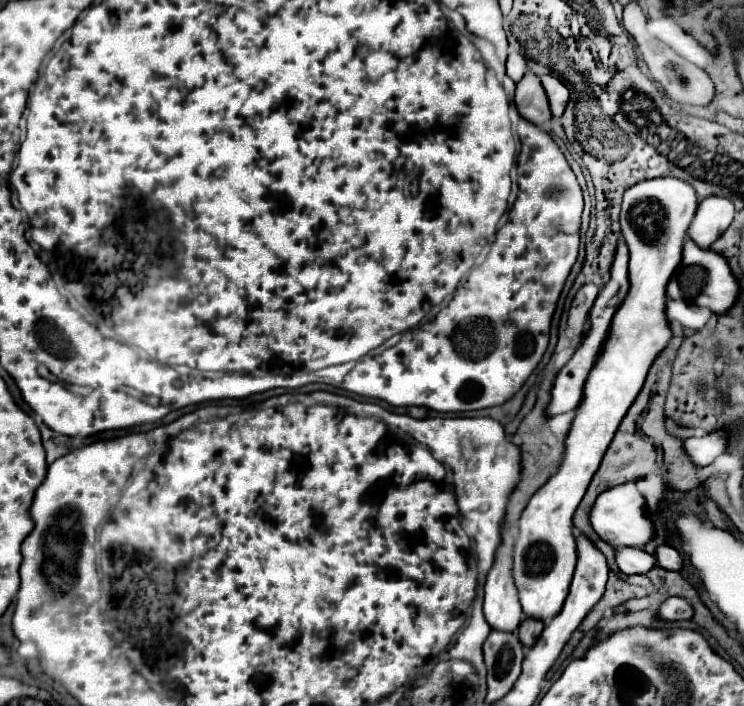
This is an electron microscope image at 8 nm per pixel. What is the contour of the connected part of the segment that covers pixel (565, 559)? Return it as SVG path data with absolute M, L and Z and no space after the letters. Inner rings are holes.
M657 178L657 180L645 180L635 184L623 194L623 208L621 208L621 232L625 236L625 242L629 246L629 296L621 304L621 308L613 316L609 340L605 342L605 348L601 356L597 358L583 390L583 402L581 408L577 410L569 436L567 436L567 450L561 468L549 478L549 482L535 492L535 496L529 500L527 508L523 510L519 518L519 538L513 548L513 578L517 586L517 596L519 604L523 610L525 618L535 618L535 620L551 620L557 616L557 612L563 608L563 602L569 594L569 584L571 576L575 570L577 562L577 550L575 550L575 538L573 538L573 512L579 506L581 498L585 496L585 488L589 486L589 480L593 478L595 470L601 464L601 458L613 440L613 434L633 404L635 396L639 394L647 370L653 364L655 356L665 348L671 330L665 318L665 286L675 270L675 266L681 260L681 244L687 232L689 222L693 220L697 210L697 196L693 186L689 186L683 180L675 178Z

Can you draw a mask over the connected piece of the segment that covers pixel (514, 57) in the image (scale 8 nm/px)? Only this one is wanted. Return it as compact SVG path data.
M511 52L509 58L507 58L507 76L513 80L513 82L519 82L527 72L527 64L525 64L525 58L519 54L519 52Z

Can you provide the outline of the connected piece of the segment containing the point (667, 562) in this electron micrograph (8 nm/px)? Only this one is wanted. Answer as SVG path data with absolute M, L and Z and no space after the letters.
M669 544L659 546L655 556L657 556L657 564L667 570L681 570L683 568L683 556Z

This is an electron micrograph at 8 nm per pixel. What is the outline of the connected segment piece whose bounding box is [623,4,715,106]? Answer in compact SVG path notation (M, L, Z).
M627 4L625 12L623 12L623 26L635 38L635 42L639 46L639 52L641 52L641 56L643 56L643 60L645 60L651 76L653 76L653 80L679 106L685 106L685 104L707 106L707 104L711 104L713 98L715 98L715 86L713 86L711 76L705 70L701 70L699 66L695 66L689 60L685 60L683 56L679 56L671 46L663 44L655 36L649 36L645 24L647 24L647 20L645 20L645 14L639 8L639 4Z

